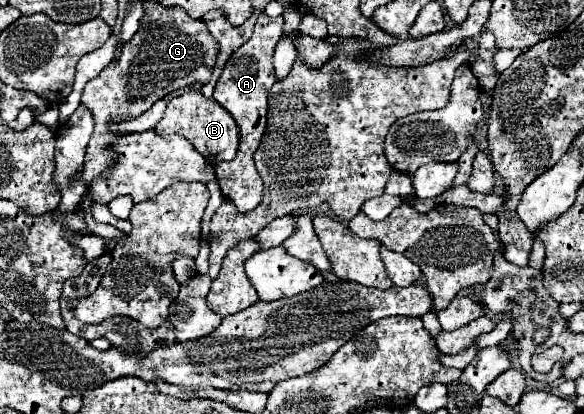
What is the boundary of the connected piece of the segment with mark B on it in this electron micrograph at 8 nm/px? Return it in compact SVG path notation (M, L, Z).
M187 91L179 97L173 97L167 103L167 111L163 119L157 123L155 133L157 135L171 135L171 133L183 135L207 159L209 165L231 161L239 145L239 129L235 125L235 119L215 99L203 97L199 91Z

